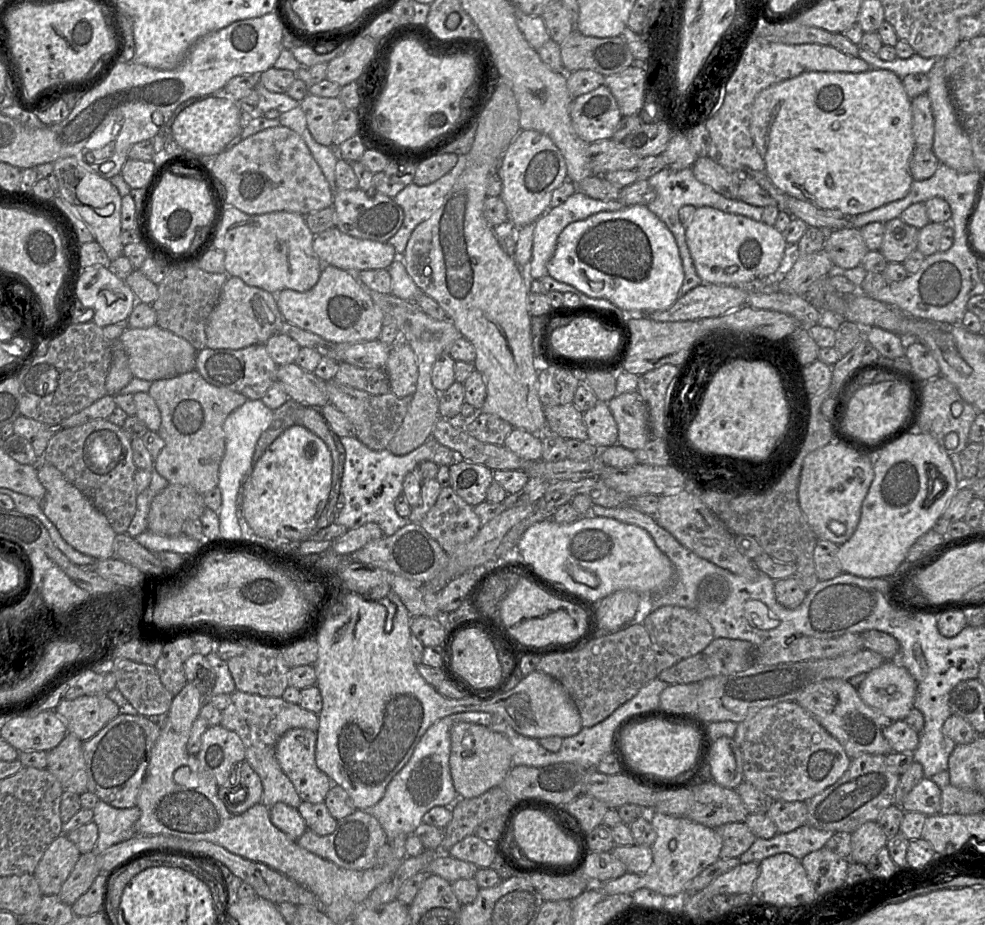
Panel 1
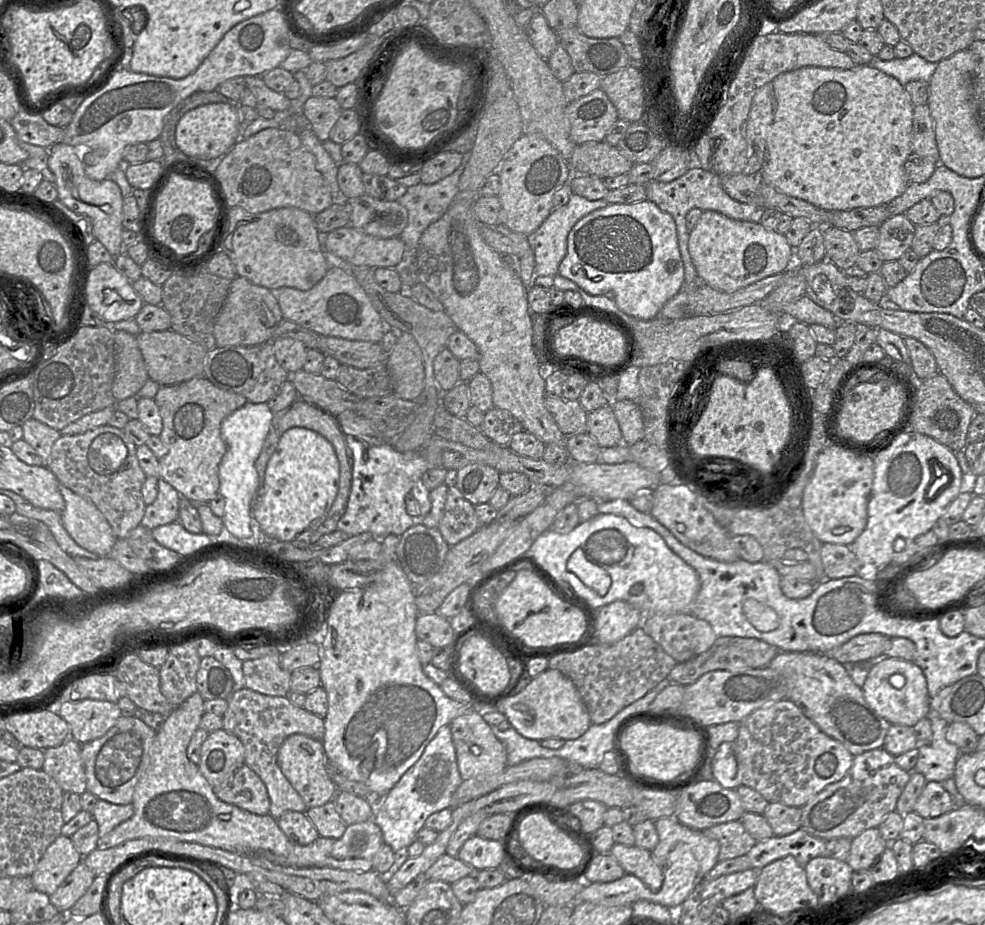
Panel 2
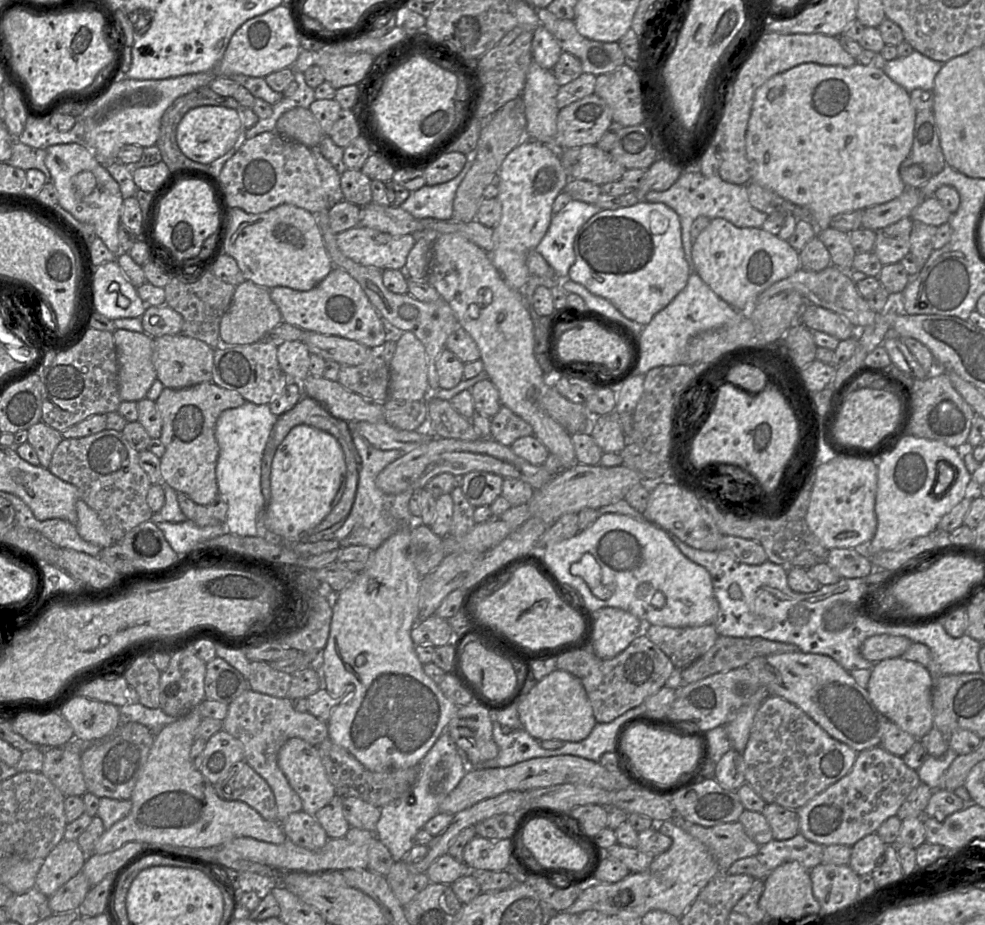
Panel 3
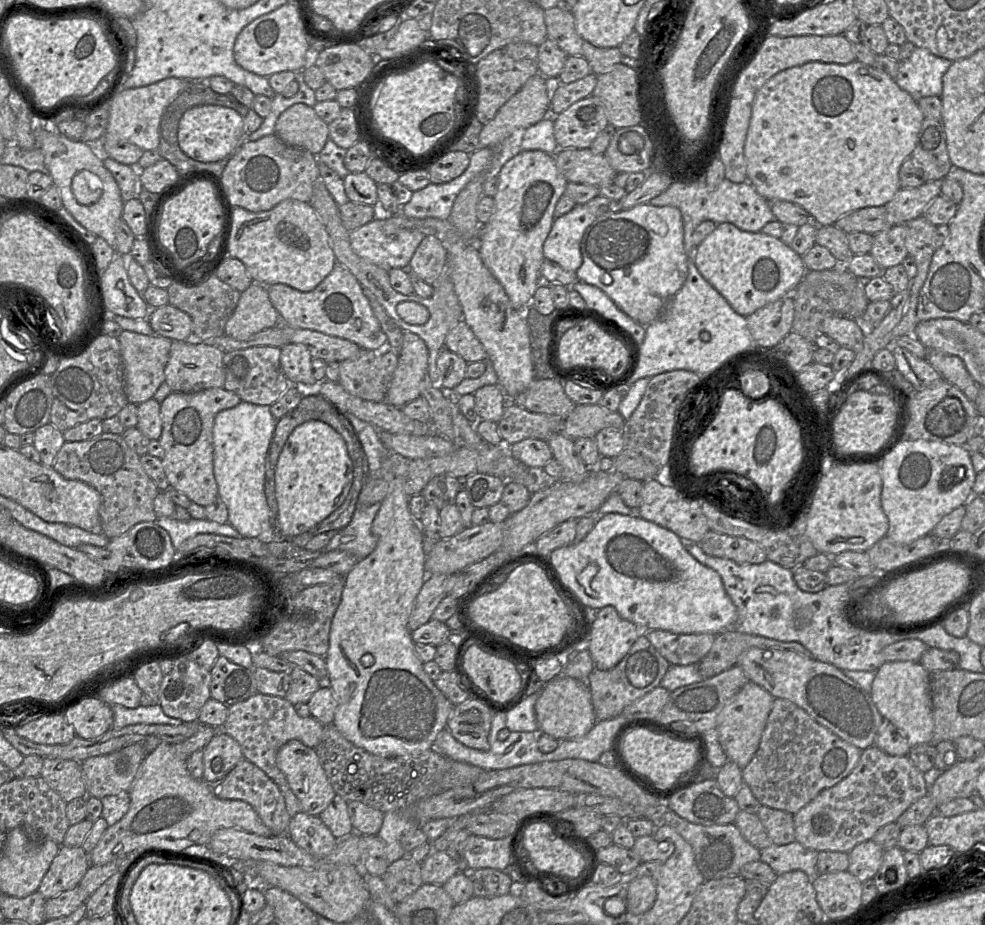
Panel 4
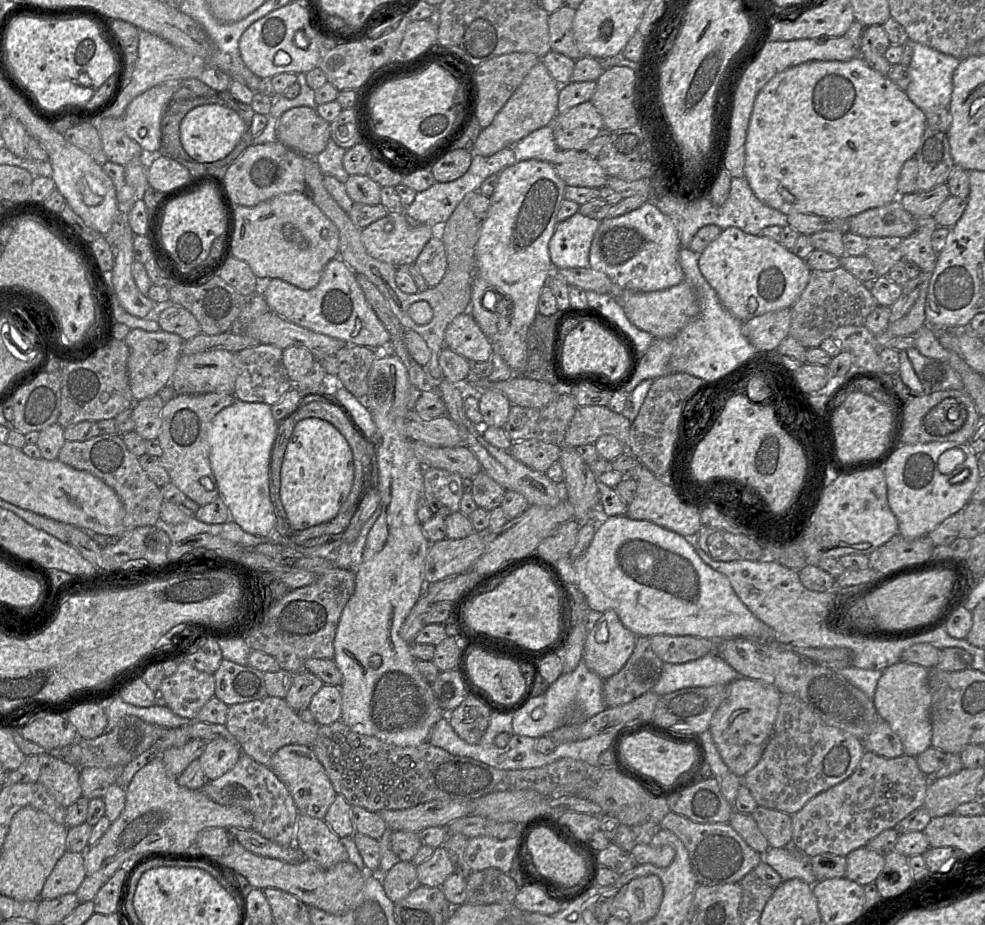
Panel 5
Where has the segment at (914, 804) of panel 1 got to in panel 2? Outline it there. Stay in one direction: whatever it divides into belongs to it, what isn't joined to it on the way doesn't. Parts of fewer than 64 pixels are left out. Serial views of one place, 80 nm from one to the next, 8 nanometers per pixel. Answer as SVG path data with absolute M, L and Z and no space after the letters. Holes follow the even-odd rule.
M928 781L913 811L924 819L939 817L954 809L954 800L940 782Z

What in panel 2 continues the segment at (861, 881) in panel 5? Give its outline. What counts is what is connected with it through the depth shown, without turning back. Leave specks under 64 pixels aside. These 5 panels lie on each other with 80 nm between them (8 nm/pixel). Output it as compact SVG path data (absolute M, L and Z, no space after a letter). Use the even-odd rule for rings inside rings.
M878 828L867 829L852 839L847 863L853 871L868 870L887 846Z

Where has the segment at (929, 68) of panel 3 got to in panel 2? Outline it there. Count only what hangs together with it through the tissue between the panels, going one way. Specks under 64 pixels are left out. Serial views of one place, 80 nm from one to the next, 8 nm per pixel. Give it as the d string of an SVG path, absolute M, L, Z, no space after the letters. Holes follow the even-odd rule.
M918 54L900 59L894 58L889 61L883 61L878 56L873 56L869 63L872 67L896 78L903 86L910 81L930 81L937 63L929 62Z

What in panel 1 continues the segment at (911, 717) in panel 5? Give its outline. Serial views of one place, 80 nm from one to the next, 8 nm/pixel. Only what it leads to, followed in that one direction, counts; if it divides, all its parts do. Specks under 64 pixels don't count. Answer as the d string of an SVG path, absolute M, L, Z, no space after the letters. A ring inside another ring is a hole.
M886 660L857 688L862 701L892 721L904 720L917 695L917 682L898 661Z

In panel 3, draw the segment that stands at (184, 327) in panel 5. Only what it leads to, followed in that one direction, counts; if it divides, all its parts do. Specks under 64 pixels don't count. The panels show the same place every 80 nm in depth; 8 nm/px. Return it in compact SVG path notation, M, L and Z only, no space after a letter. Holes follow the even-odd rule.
M168 305L148 306L141 317L144 333L152 338L180 334L182 316Z

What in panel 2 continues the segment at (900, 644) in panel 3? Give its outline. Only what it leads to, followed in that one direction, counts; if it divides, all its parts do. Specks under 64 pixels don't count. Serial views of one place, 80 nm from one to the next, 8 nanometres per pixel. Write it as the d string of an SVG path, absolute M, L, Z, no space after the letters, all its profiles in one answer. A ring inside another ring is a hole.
M870 633L857 635L841 646L822 654L832 657L841 664L854 664L877 658L888 648L888 637Z

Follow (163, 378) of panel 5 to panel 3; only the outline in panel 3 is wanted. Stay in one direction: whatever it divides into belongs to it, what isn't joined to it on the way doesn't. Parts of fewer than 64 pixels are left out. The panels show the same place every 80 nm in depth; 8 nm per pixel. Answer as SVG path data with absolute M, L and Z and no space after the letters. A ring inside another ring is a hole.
M116 329L113 338L119 364L120 399L138 402L157 379L152 362L153 338L125 329Z

